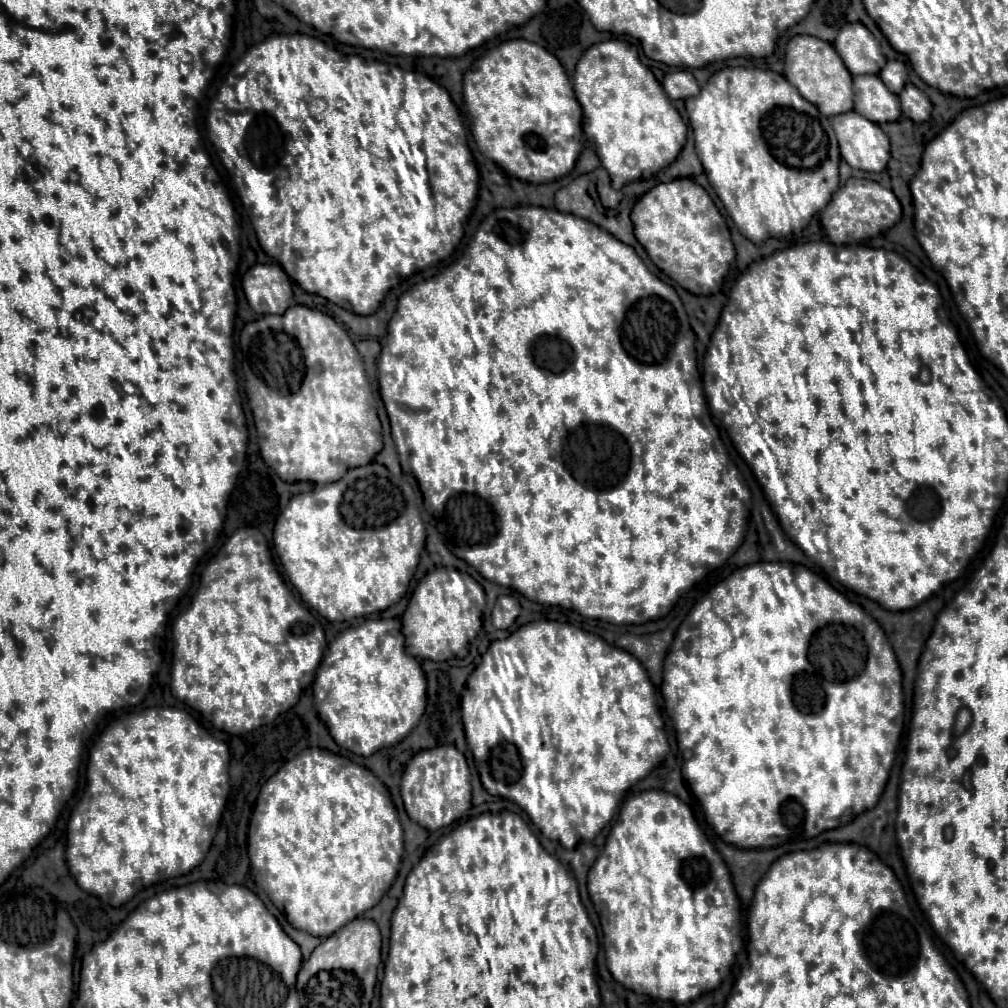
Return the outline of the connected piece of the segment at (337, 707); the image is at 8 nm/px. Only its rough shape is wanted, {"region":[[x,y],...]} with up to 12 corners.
{"region":[[401,620],[327,648],[313,682],[333,740],[371,756],[421,720]]}

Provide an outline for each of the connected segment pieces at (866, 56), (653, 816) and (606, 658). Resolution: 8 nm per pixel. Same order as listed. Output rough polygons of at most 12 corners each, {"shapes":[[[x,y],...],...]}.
{"shapes":[[[861,24],[833,42],[853,76],[879,74],[887,58]],[[623,804],[589,870],[607,968],[685,1004],[743,947],[689,806]],[[491,642],[461,700],[483,788],[575,848],[669,752],[637,658]]]}

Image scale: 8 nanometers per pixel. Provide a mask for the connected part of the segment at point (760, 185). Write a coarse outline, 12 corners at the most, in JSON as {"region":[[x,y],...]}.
{"region":[[771,70],[685,106],[747,240],[801,232],[839,186],[831,120]]}

